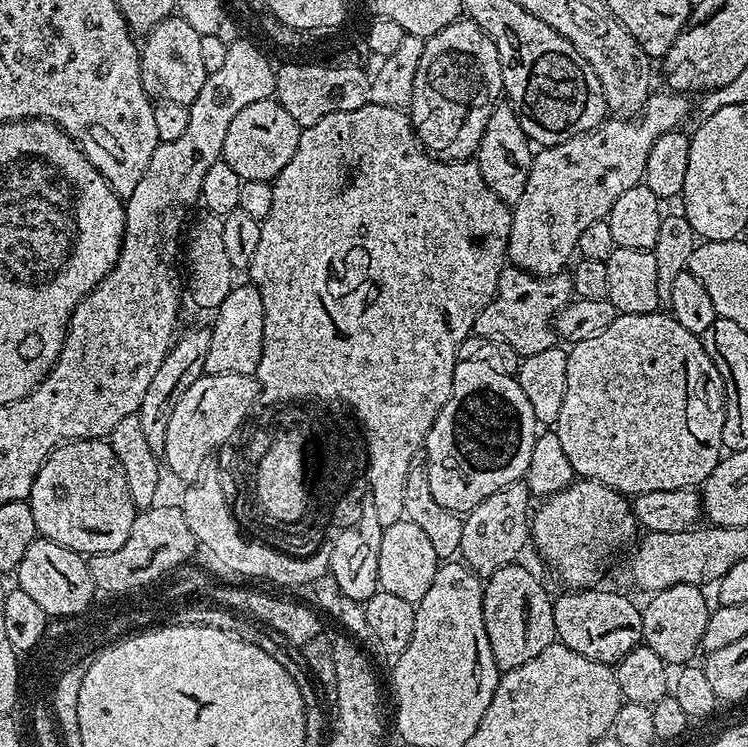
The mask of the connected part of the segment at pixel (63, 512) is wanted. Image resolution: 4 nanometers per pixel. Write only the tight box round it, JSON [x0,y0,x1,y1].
[38,460,138,558]

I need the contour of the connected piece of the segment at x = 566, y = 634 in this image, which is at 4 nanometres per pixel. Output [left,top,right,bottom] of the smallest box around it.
[552,592,645,666]

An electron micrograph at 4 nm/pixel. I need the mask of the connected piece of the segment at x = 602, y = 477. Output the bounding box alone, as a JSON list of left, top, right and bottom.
[558,314,726,498]

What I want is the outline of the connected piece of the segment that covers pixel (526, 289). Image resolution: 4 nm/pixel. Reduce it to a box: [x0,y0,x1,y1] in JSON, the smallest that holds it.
[496,274,558,358]

